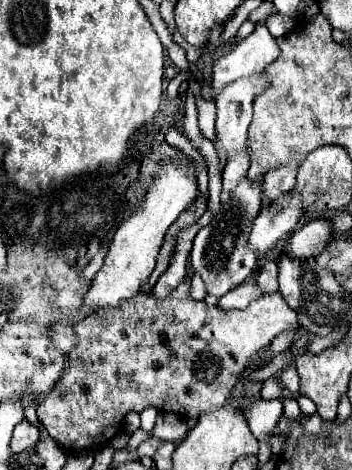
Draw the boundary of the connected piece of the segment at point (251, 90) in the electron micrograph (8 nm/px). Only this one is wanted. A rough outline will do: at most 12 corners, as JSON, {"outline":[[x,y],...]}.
{"outline":[[268,76],[230,84],[216,100],[216,146],[230,158],[246,144],[252,102]]}

